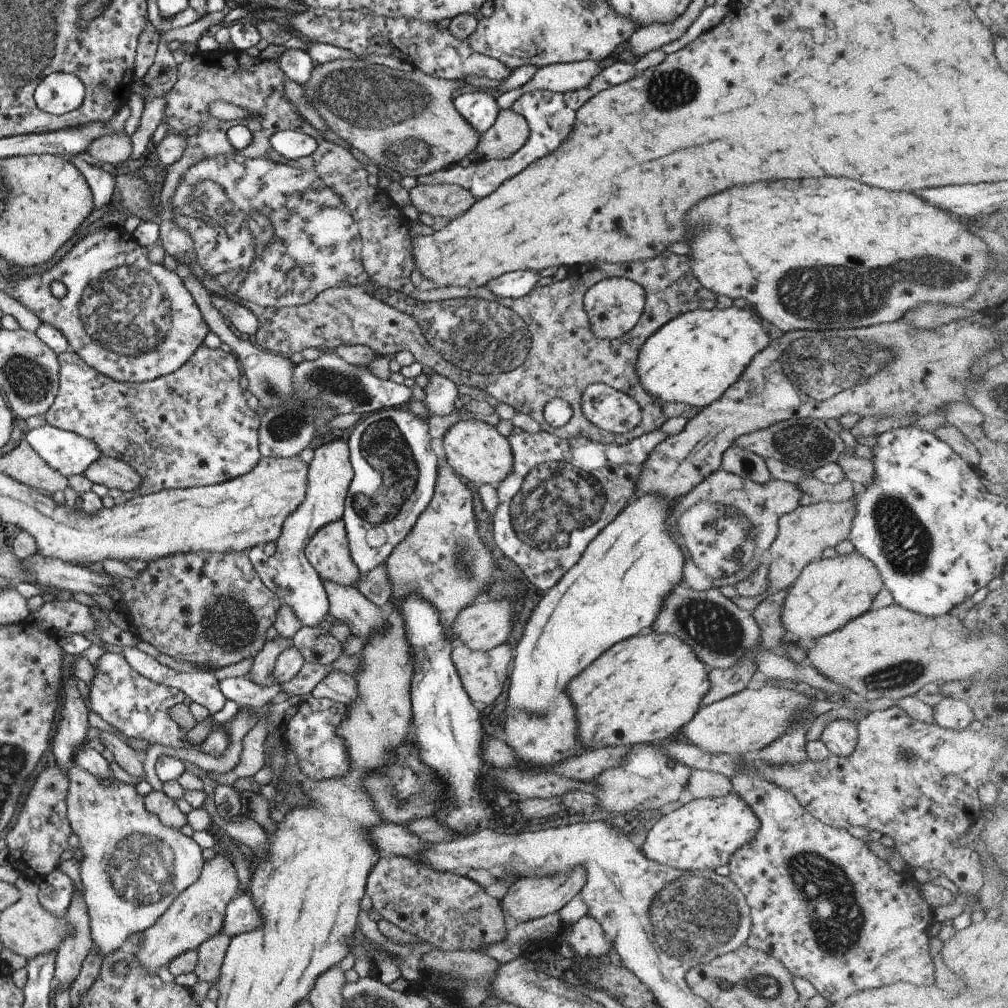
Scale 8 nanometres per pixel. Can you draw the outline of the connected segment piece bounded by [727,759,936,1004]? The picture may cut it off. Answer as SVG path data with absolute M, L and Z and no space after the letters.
M744 759L741 762L746 769L740 769L730 778L733 787L732 792L737 793L748 804L761 825L757 836L754 836L753 840L736 850L727 864L730 869L729 878L739 887L739 890L746 898L747 904L751 907L752 929L746 945L777 959L790 972L790 975L810 981L822 997L834 1004L840 1003L843 999L849 998L858 992L892 985L899 981L911 983L918 987L936 985L935 962L929 950L930 939L927 934L927 930L934 923L934 910L923 900L920 892L913 887L909 887L904 882L904 876L901 873L895 872L886 861L875 856L868 849L863 839L854 838L846 829L838 829L819 822L812 814L802 808L791 791L772 783L756 769L749 771L748 769L751 766L747 765Z

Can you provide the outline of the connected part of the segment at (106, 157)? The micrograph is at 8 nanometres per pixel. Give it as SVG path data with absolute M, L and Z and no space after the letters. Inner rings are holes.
M125 132L103 135L94 140L86 150L84 156L92 163L103 167L113 168L125 163L132 152L131 138Z

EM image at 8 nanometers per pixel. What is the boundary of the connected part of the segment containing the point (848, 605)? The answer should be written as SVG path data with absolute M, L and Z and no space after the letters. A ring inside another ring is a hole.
M855 551L846 556L839 555L836 556L836 558L823 558L818 561L813 561L811 564L807 564L804 570L802 570L802 573L798 576L798 579L794 582L794 585L790 586L790 588L787 590L787 594L783 603L782 613L780 614L782 627L785 629L785 632L789 634L789 637L795 640L805 641L807 638L810 638L810 640L822 638L828 634L831 634L832 632L835 632L836 630L842 629L852 620L854 620L854 618L857 618L858 616L861 616L862 614L865 614L867 611L869 611L873 602L873 598L877 596L877 593L882 588L883 580L879 576L878 570L874 567L874 564L872 564L870 560L867 560L861 555L858 555Z

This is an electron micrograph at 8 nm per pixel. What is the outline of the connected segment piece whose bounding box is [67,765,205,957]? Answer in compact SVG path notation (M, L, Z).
M73 765L68 772L69 776L69 788L67 795L67 820L70 824L71 830L80 839L80 848L84 852L84 860L82 860L80 866L80 882L82 882L83 888L83 900L86 904L87 914L89 917L89 930L91 932L92 947L98 951L98 954L106 957L107 955L113 954L116 950L119 950L128 945L128 940L132 934L136 932L142 932L150 926L156 924L156 920L172 906L172 902L188 888L192 886L198 877L200 876L201 870L205 860L203 859L203 849L192 839L184 835L180 829L170 828L160 822L160 818L152 812L148 812L145 808L144 796L140 795L135 786L131 786L122 783L117 780L116 783L111 781L100 781L97 780L91 773L83 770L77 765Z

